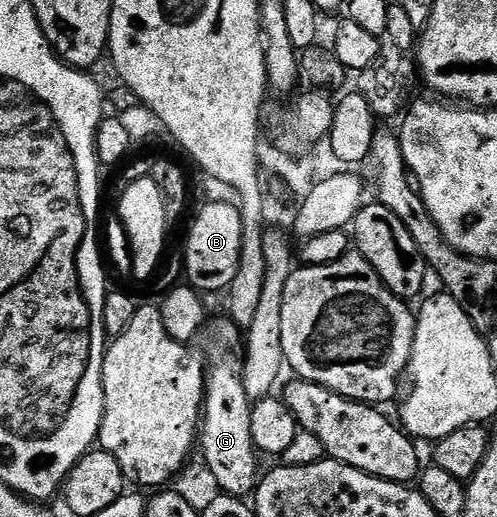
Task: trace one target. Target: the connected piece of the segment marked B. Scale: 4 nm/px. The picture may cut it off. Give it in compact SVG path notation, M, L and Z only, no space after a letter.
M225 200L203 205L185 240L185 276L189 279L186 281L202 294L224 293L239 270L242 250L243 218L240 207Z

